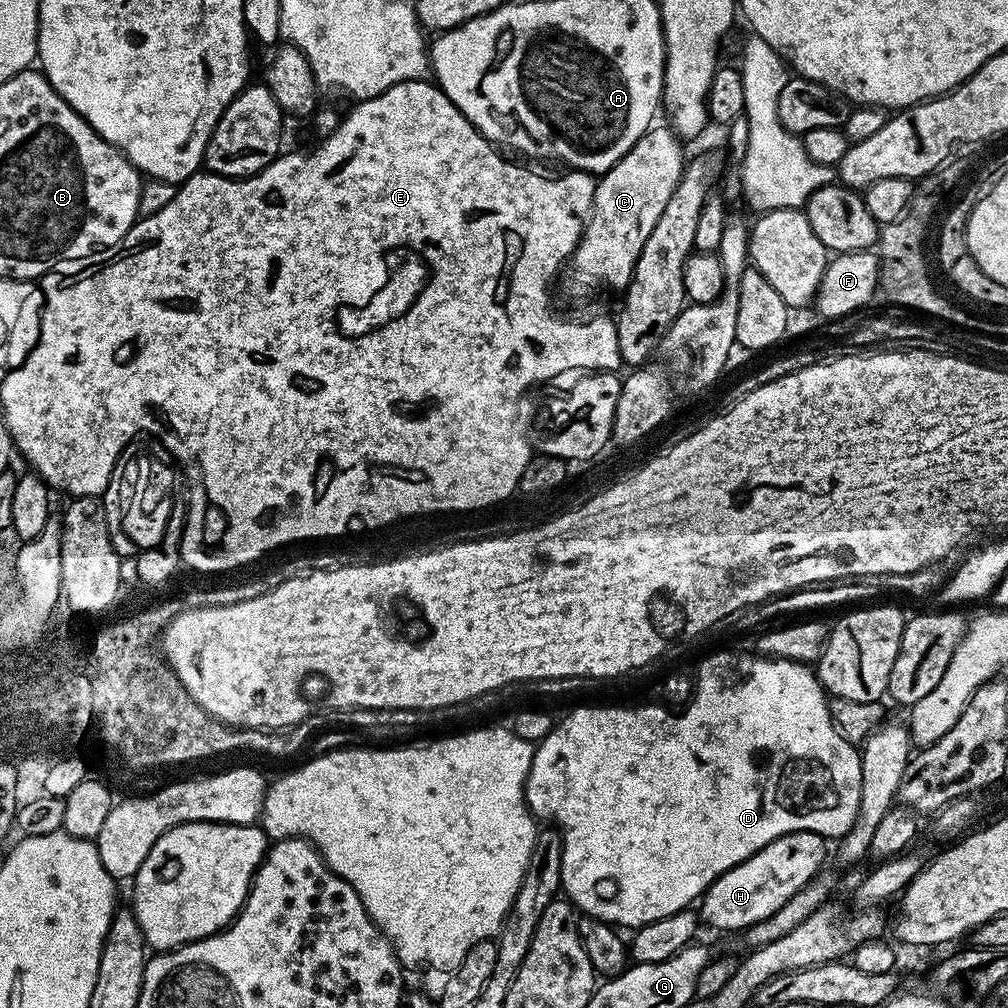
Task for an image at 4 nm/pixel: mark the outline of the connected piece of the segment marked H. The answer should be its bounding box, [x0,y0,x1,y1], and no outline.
[698,832,825,932]

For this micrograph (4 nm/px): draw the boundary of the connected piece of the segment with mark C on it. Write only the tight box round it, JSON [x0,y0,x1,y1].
[562,127,686,300]

